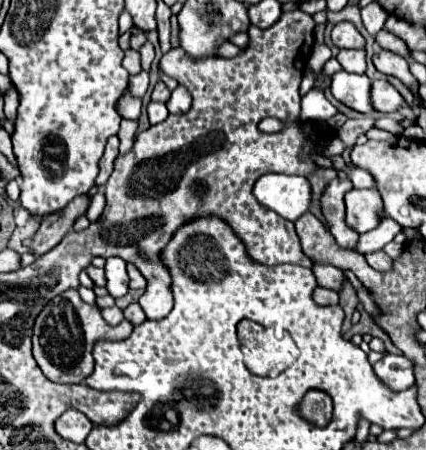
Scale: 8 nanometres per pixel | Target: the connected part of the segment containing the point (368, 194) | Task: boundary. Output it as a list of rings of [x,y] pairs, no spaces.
[[[351,188],[345,194],[347,206],[347,226],[353,228],[357,234],[365,234],[379,224],[377,212],[383,208],[377,190],[357,190]]]

